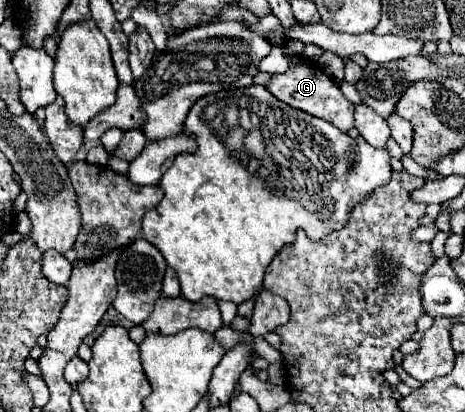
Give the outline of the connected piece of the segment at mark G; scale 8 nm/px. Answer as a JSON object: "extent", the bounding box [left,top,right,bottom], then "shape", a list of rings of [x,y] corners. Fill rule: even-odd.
{"extent":[267,55,355,131],"shape":[[[289,55],[289,59],[291,59],[291,65],[289,65],[287,73],[271,75],[271,81],[267,83],[267,89],[279,101],[285,101],[287,105],[291,105],[295,109],[301,109],[309,115],[323,117],[325,121],[333,123],[341,131],[349,131],[353,127],[353,109],[355,109],[355,105],[343,97],[339,85],[329,75],[325,75],[325,71],[321,67],[313,65],[311,61],[301,57],[299,63],[293,63],[293,59],[295,59],[293,55]]]}

